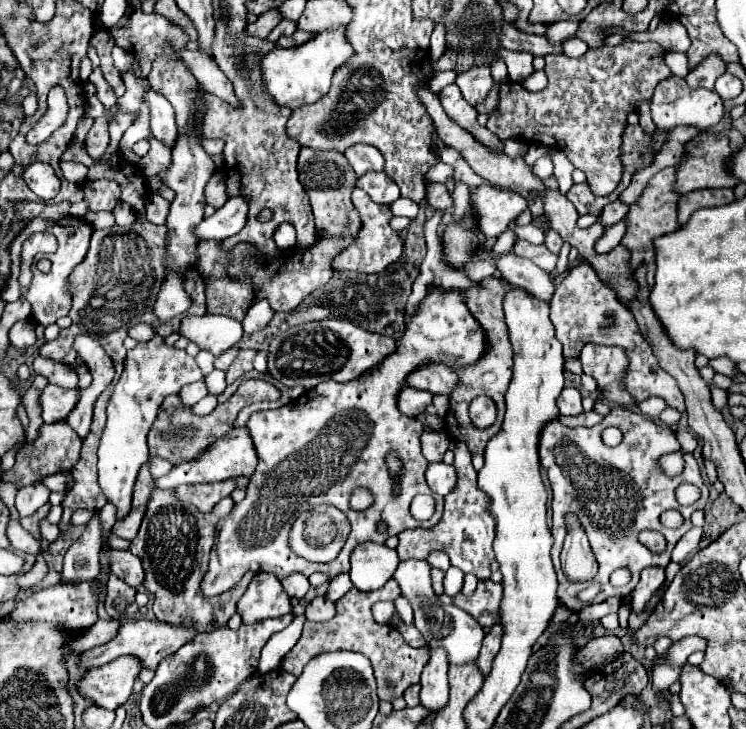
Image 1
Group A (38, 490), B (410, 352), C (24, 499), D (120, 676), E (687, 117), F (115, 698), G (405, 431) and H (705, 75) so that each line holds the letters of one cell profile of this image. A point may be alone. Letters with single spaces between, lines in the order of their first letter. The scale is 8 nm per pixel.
A C
B G
D F
E
H

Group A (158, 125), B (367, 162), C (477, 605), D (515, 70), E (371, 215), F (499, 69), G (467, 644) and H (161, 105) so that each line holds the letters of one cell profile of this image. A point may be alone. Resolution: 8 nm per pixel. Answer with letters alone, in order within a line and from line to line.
A H
B
C
D
E
F
G

